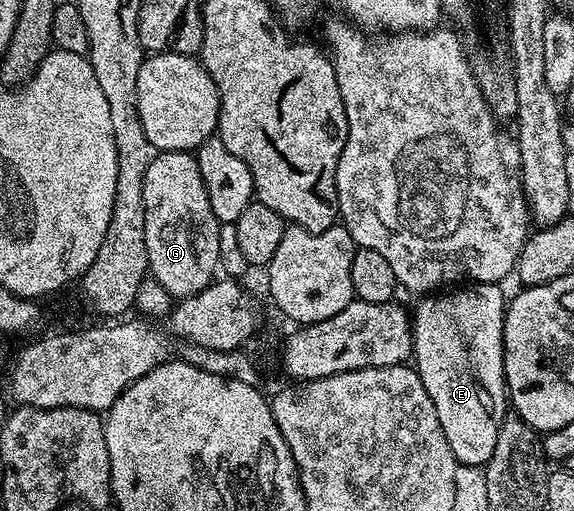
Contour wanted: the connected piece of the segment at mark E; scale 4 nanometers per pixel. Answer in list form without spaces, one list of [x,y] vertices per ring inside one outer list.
[[[469,283],[456,286],[439,294],[428,294],[412,316],[412,360],[416,373],[426,386],[426,394],[438,410],[442,434],[447,451],[457,465],[480,468],[486,465],[497,445],[499,427],[502,426],[510,401],[504,382],[504,313],[506,295],[500,284]]]

